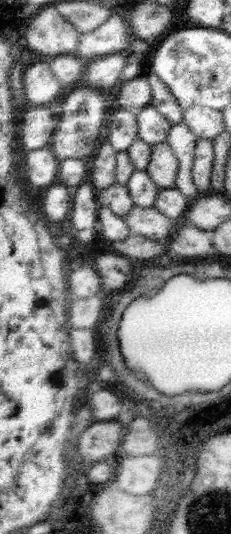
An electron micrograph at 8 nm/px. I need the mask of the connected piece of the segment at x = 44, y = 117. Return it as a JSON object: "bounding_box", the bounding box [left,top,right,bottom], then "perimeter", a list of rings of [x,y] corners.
{"bounding_box":[20,108,56,150],"perimeter":[[[32,108],[24,114],[22,128],[20,128],[20,140],[26,150],[38,150],[50,146],[56,126],[56,112],[50,112],[46,108]]]}

